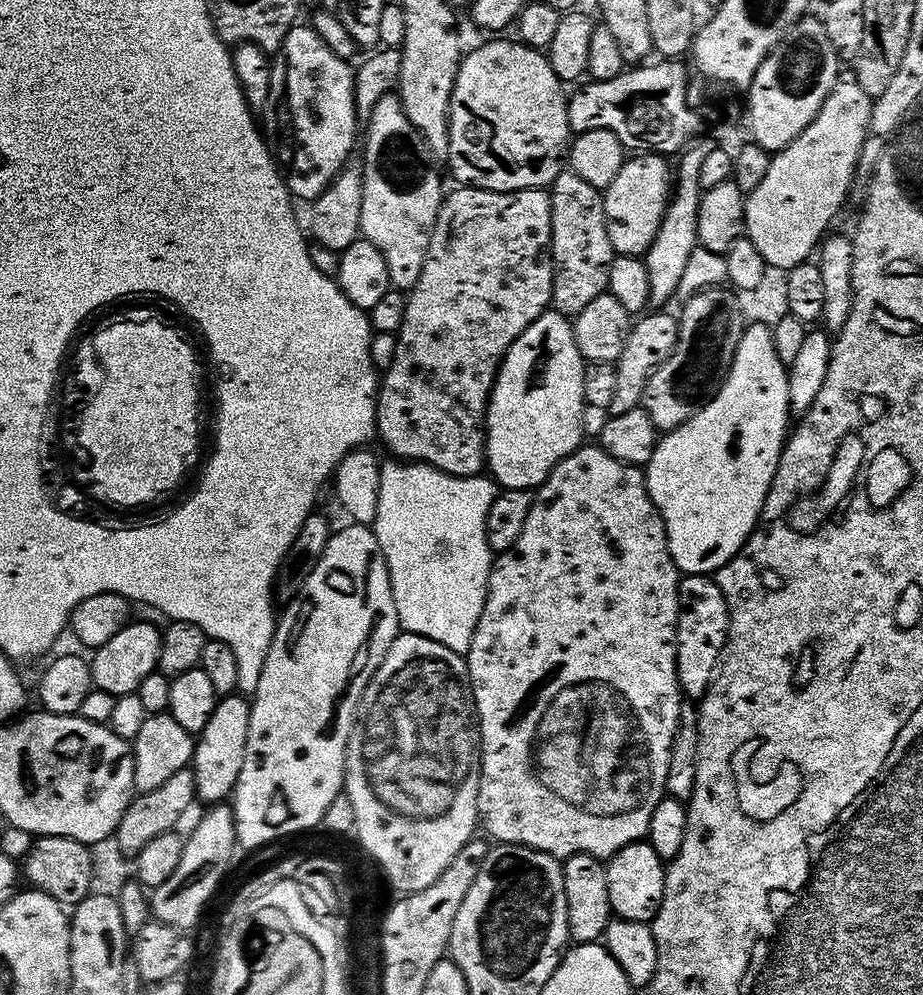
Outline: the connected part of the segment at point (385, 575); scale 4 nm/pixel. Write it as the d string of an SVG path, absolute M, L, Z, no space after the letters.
M345 523L345 528L337 527L328 539L322 558L310 570L304 579L300 591L287 601L285 612L279 613L276 621L276 632L270 642L270 654L266 654L266 666L262 666L262 678L258 678L258 686L250 700L248 714L248 733L246 734L246 754L242 758L242 770L236 779L236 786L230 793L232 816L236 820L236 843L243 848L260 848L279 836L288 836L291 832L300 832L303 828L312 828L323 821L326 806L334 802L334 798L344 787L344 759L348 749L348 739L352 733L352 724L356 721L356 707L360 704L362 694L370 682L370 678L378 670L386 650L394 642L398 634L400 622L394 606L394 594L391 592L390 574L379 548L373 529L367 524Z

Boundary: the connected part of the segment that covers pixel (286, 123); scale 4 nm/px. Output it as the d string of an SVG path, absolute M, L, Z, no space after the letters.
M297 23L286 34L286 38L282 42L279 52L275 53L274 59L271 61L272 73L270 74L270 94L266 98L262 109L262 135L267 143L269 152L272 153L273 160L276 161L276 166L280 170L280 175L284 177L284 185L288 187L288 191L292 193L297 201L305 200L311 202L320 196L328 189L329 184L335 179L336 175L343 170L349 163L348 155L352 152L352 147L357 147L358 144L358 128L356 132L356 123L358 117L356 115L356 103L354 102L354 68L349 61L338 58L338 54L334 54L334 50L330 50L326 46L326 42L319 34L313 30L307 23Z

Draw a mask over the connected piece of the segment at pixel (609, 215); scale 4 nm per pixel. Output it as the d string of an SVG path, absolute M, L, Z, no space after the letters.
M636 154L633 158L625 159L622 170L610 182L608 188L603 189L604 213L606 214L606 226L610 234L613 253L621 256L640 256L648 251L652 245L654 234L658 234L658 226L664 217L664 211L668 208L670 193L674 187L674 172L660 156L648 156L652 154Z

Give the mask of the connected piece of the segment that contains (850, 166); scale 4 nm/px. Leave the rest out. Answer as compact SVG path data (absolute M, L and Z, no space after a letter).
M841 75L806 130L802 130L802 134L795 136L786 147L773 155L770 170L766 170L762 182L758 182L758 186L747 193L744 201L744 230L750 242L754 242L758 254L762 254L762 258L768 263L769 269L787 270L805 263L817 251L820 241L831 229L828 227L831 226L832 219L839 214L840 207L856 180L856 163L860 157L862 142L870 134L868 123L872 102L873 97L868 96L862 86L858 86L855 75Z

